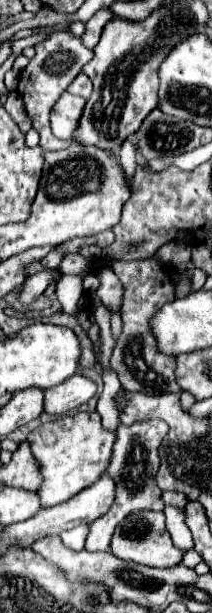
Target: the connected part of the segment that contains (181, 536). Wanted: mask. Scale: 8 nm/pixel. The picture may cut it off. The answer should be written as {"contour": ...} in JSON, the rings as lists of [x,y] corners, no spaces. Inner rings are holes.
{"contour":[[[166,505],[164,507],[164,515],[166,515],[166,527],[172,535],[172,541],[176,547],[188,551],[194,547],[192,543],[192,535],[190,535],[190,529],[184,521],[184,509],[180,507],[172,507],[172,505]]]}

